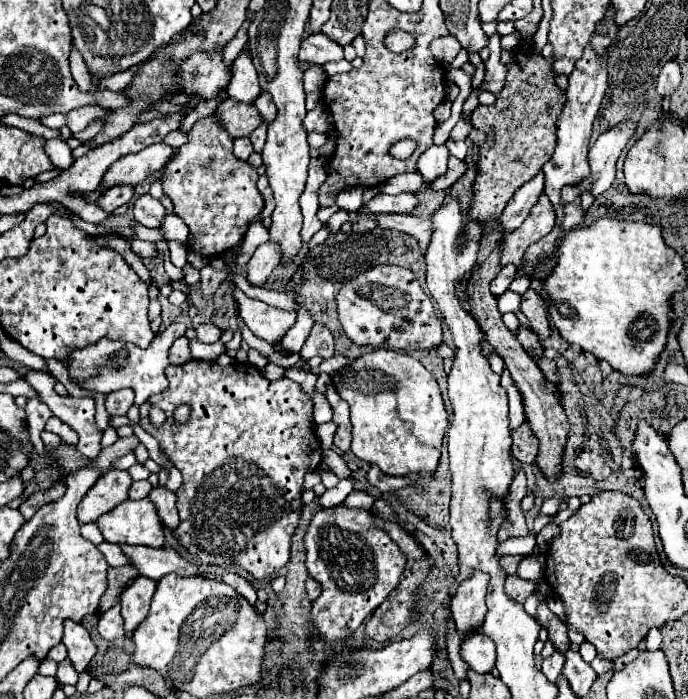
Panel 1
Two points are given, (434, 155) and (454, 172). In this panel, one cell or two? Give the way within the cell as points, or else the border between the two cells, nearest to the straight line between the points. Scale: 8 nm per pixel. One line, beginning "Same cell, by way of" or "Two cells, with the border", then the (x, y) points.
Two cells, with the border (431, 187), (432, 184), (436, 182), (436, 180), (439, 177), (442, 177), (448, 171), (448, 160), (450, 158), (450, 155)

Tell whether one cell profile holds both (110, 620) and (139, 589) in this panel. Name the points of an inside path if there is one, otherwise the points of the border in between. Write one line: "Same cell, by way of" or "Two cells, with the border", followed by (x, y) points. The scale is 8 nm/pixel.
Two cells, with the border (119, 598), (121, 606), (121, 615), (124, 619), (124, 628), (127, 636)

